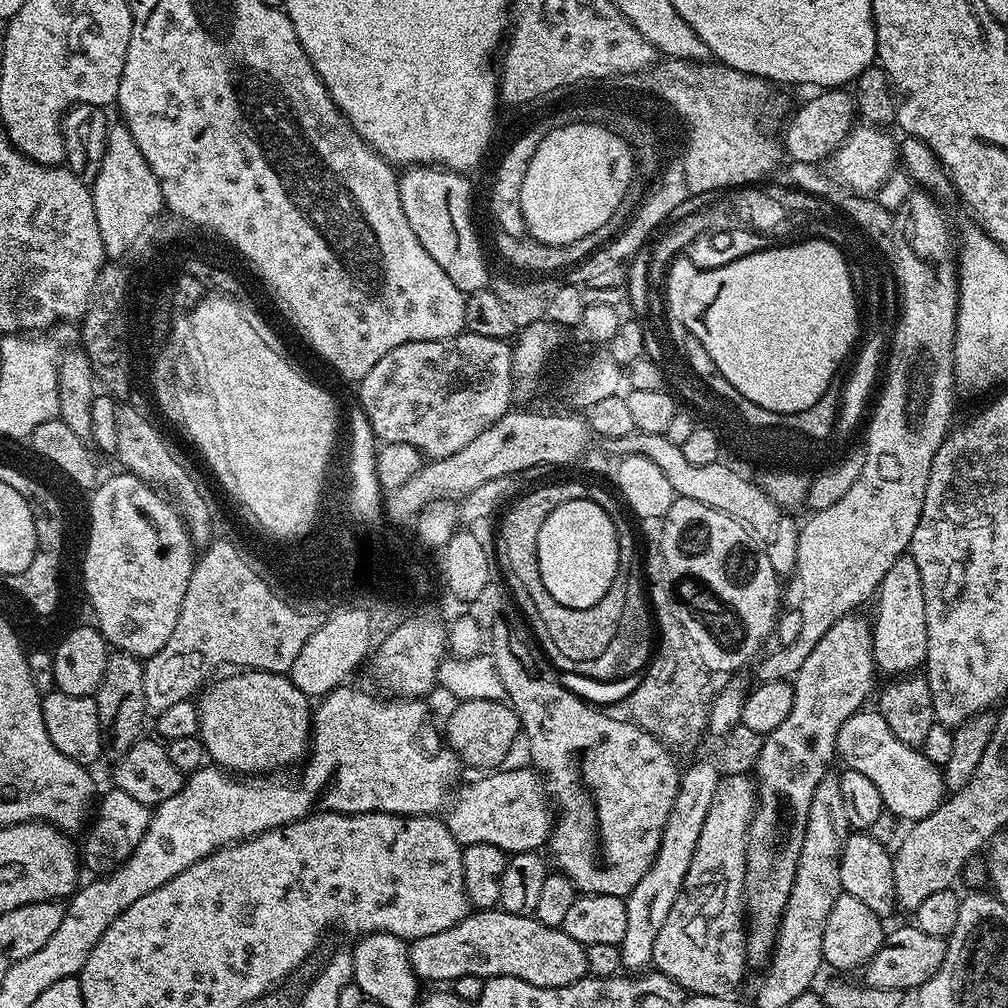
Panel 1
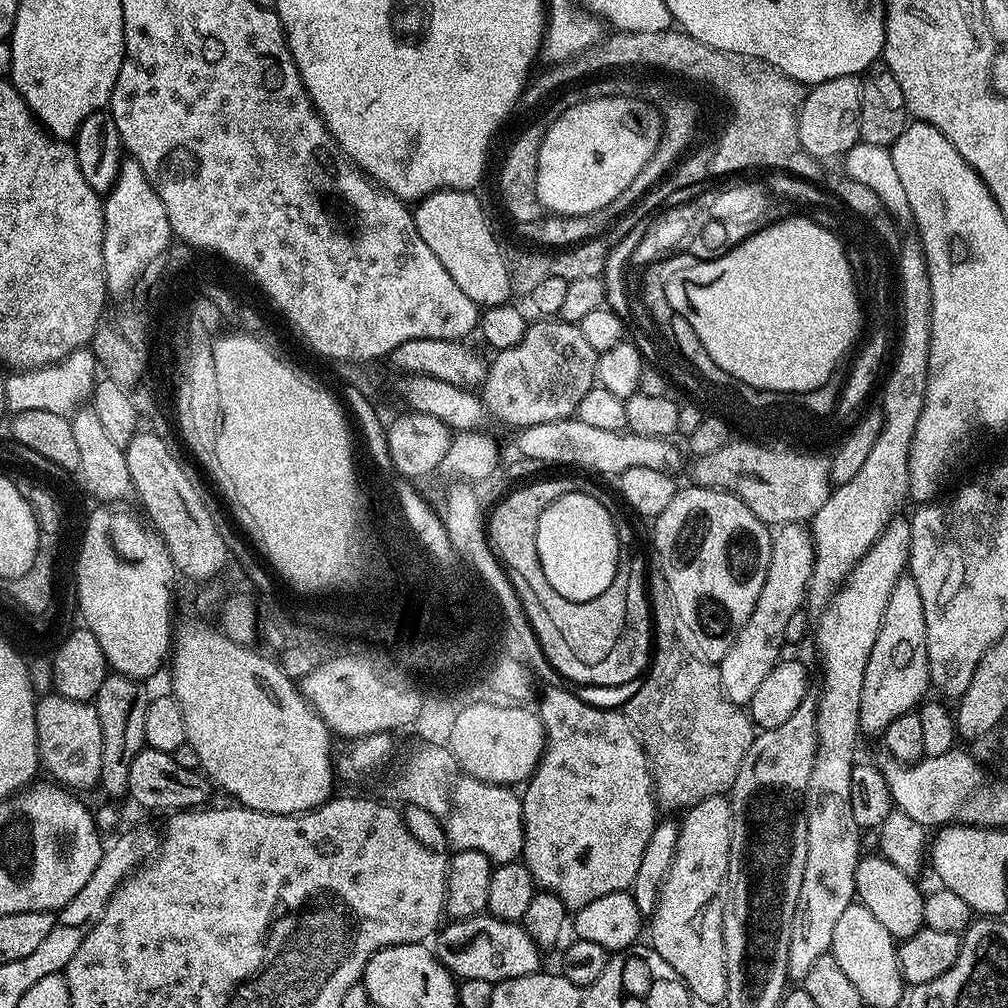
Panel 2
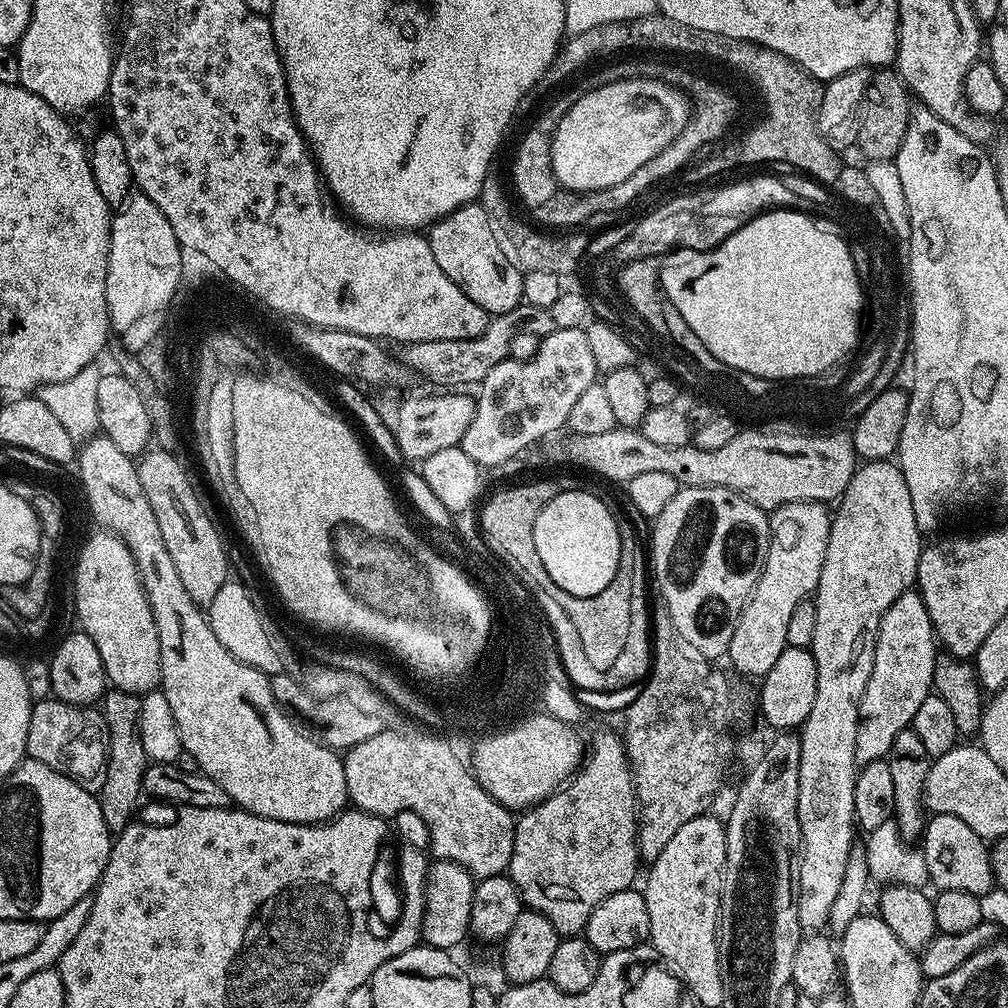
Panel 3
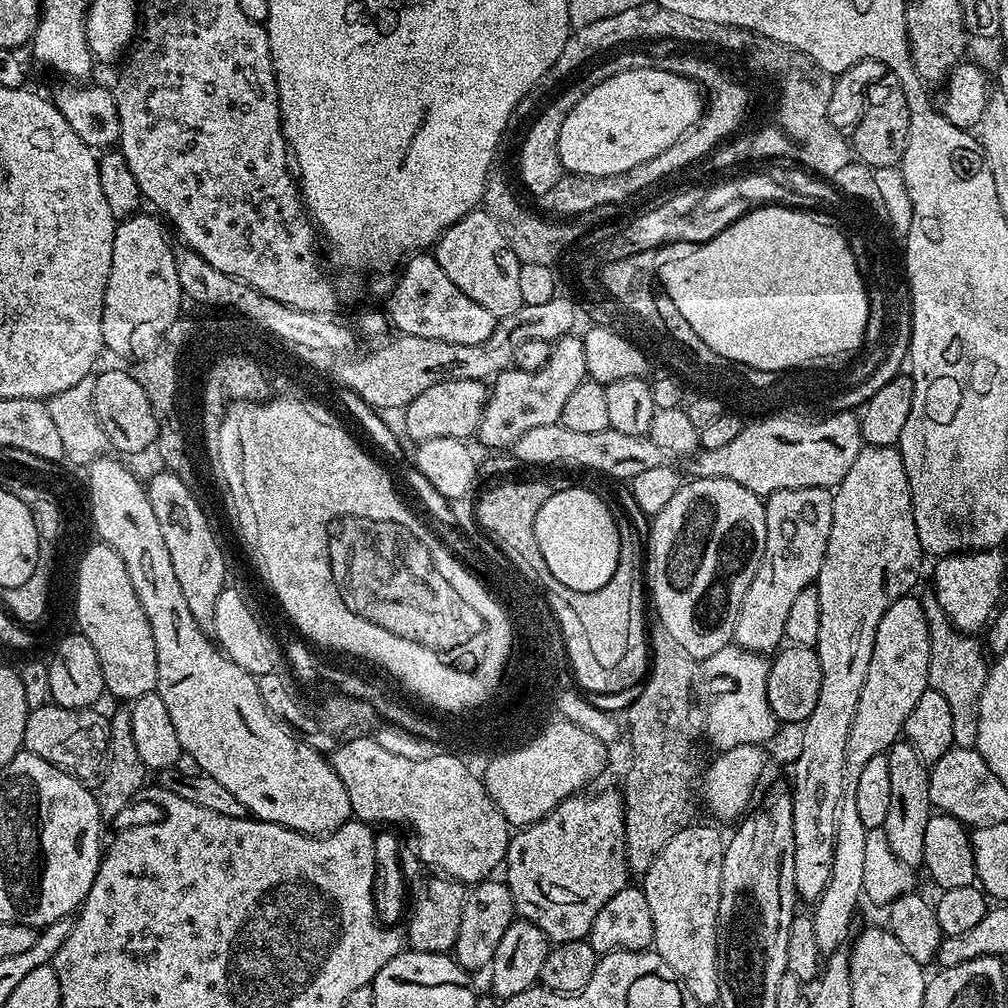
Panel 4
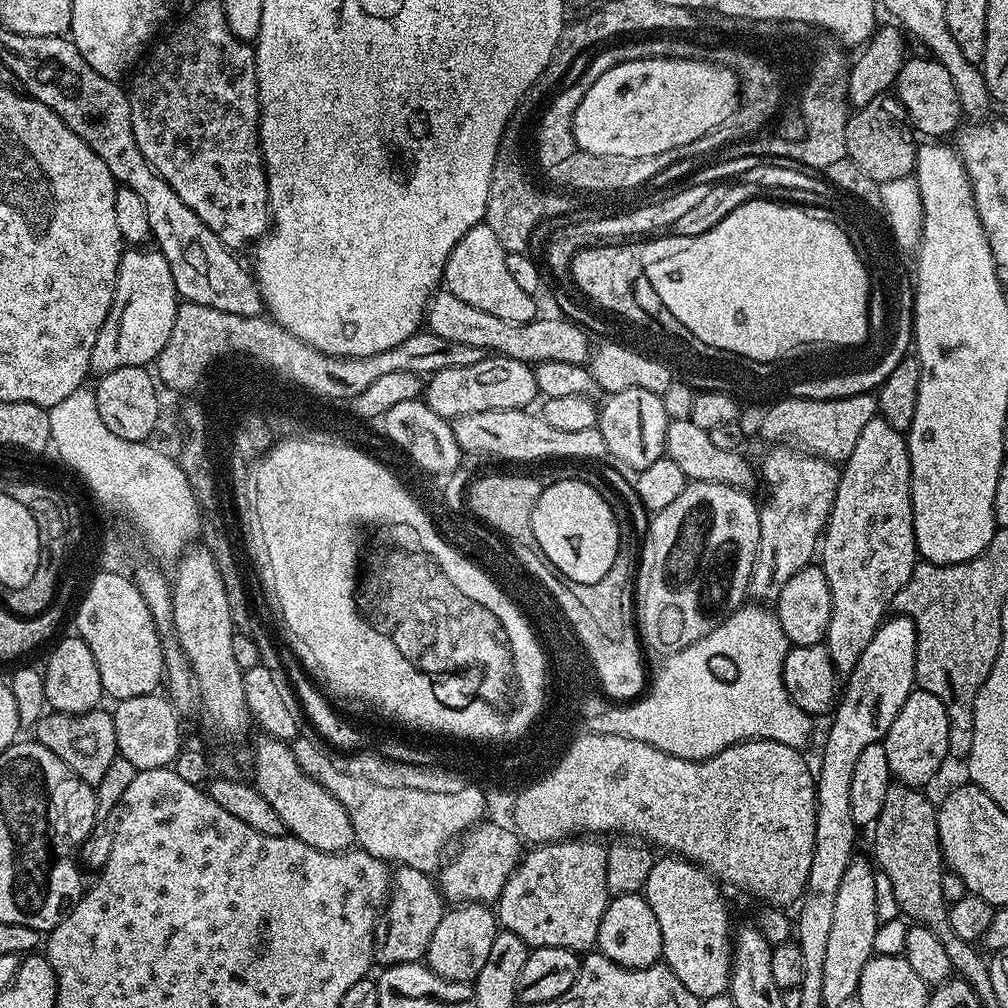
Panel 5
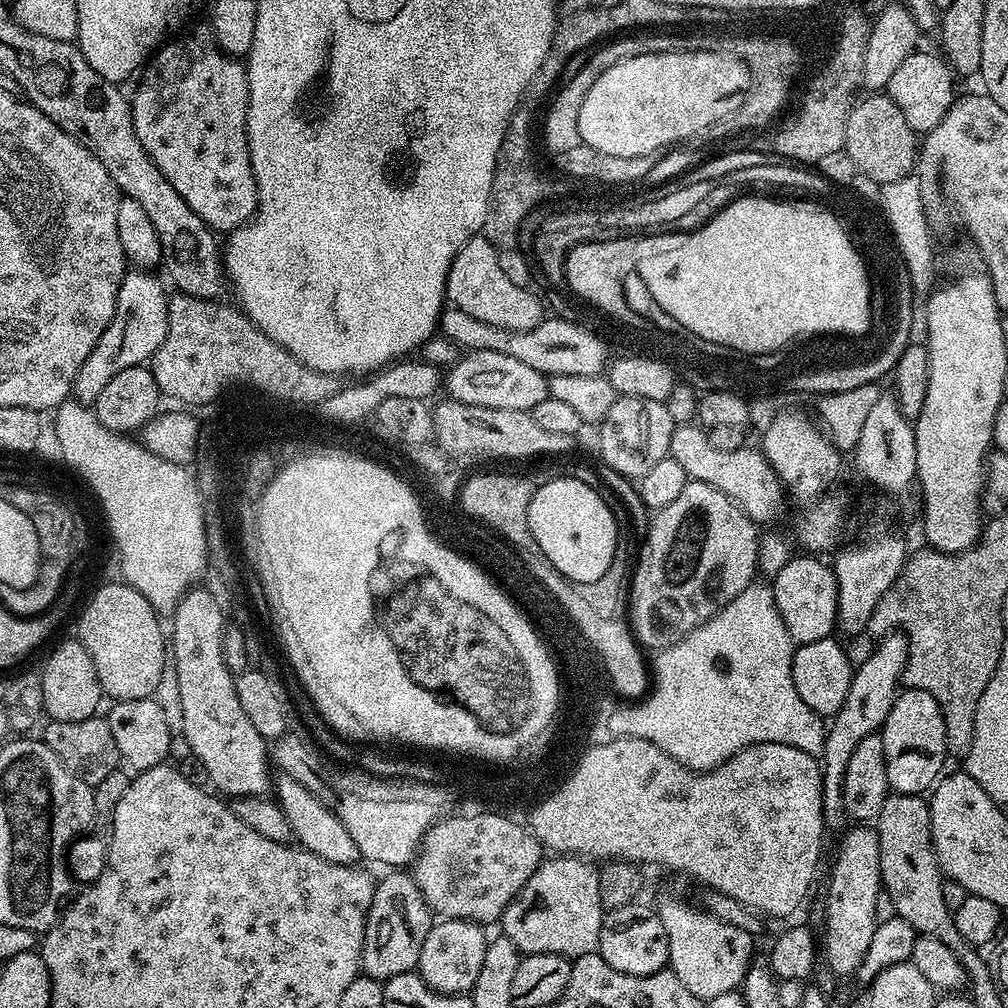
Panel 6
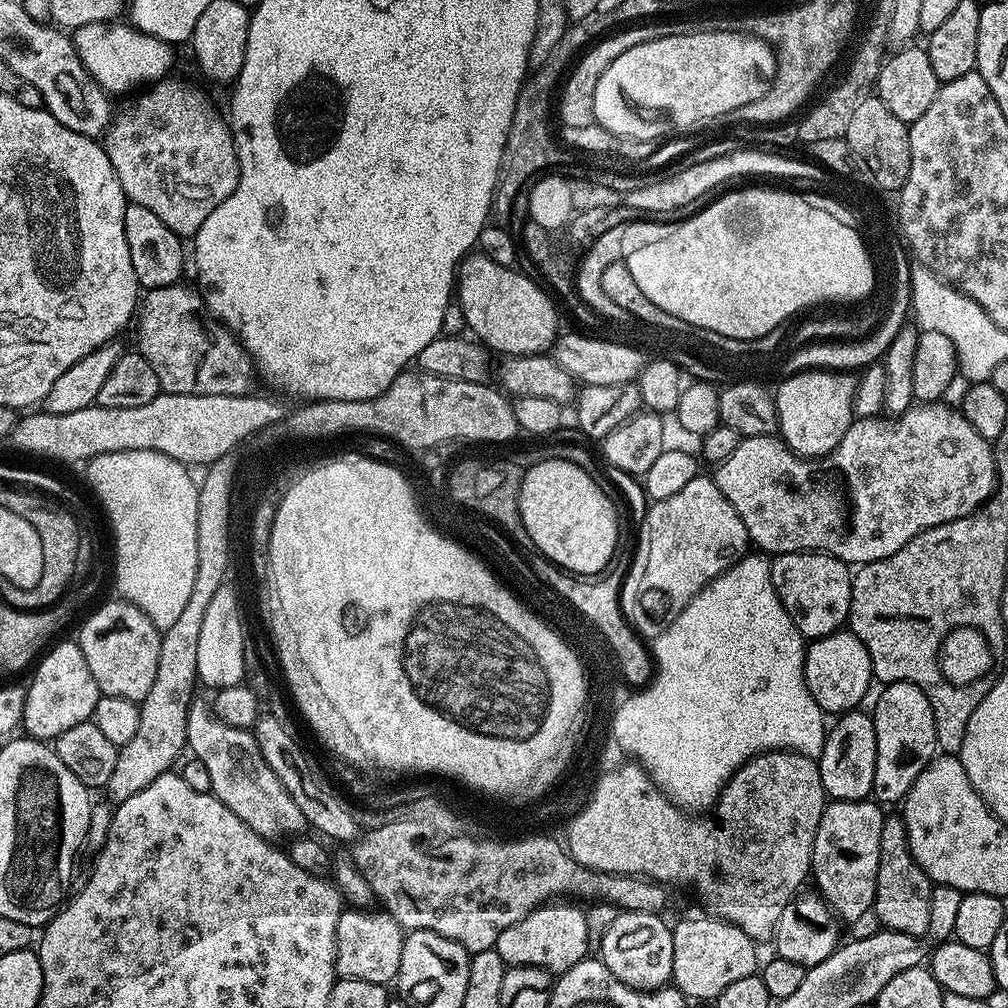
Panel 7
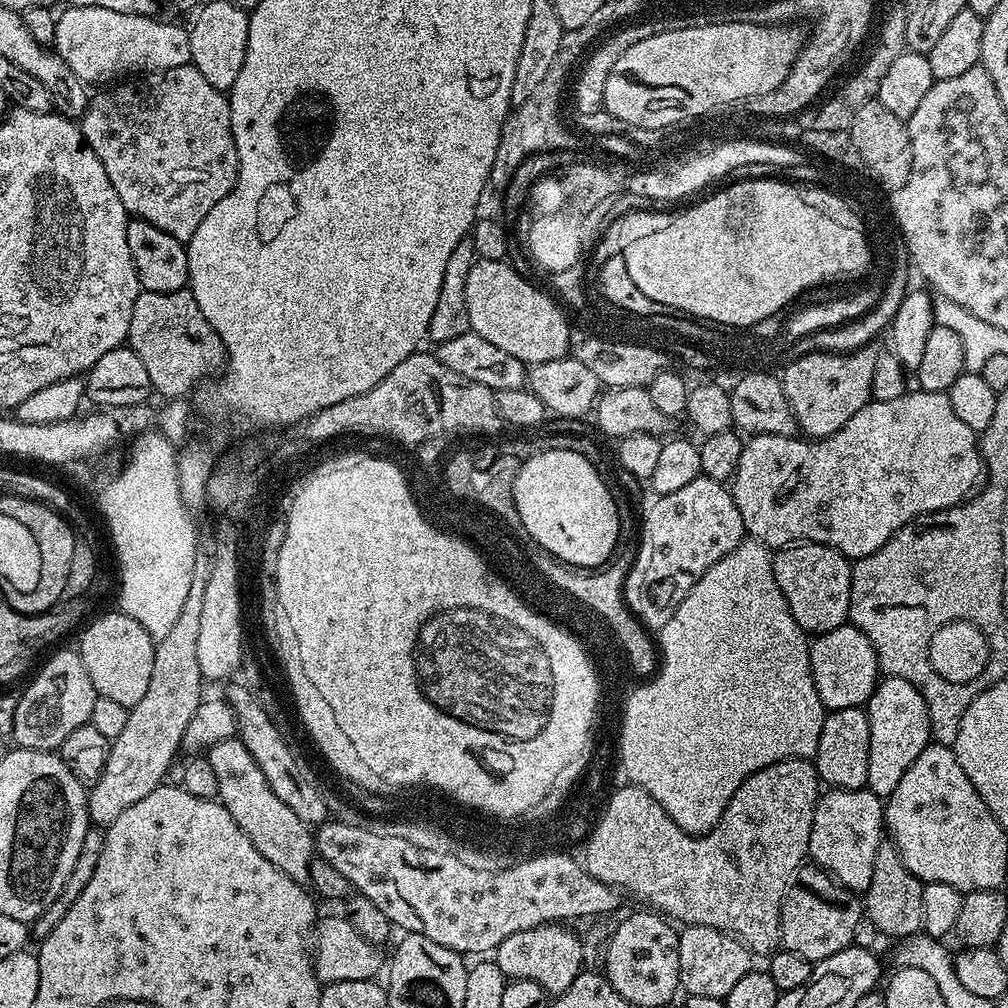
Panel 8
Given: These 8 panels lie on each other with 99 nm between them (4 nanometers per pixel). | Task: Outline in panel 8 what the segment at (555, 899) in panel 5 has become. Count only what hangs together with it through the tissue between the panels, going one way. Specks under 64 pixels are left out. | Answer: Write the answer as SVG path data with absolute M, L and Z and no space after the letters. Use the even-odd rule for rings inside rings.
M560 922L539 924L537 928L530 930L518 930L518 934L510 934L494 950L494 959L498 970L508 980L529 980L538 982L542 990L549 997L561 996L566 990L570 990L570 982L578 978L578 974L584 968L582 962L582 942L577 933L572 933L571 927Z

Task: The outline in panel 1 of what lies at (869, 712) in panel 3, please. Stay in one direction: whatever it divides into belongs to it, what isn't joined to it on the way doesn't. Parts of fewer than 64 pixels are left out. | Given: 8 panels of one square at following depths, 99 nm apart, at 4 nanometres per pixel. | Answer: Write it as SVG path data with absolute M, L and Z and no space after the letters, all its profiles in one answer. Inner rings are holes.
M911 554L899 556L886 570L886 578L882 578L880 587L874 597L876 604L876 620L872 625L872 653L877 669L885 672L885 677L899 678L925 667L928 655L926 654L926 598L922 598L922 574L918 574L918 562L914 562Z

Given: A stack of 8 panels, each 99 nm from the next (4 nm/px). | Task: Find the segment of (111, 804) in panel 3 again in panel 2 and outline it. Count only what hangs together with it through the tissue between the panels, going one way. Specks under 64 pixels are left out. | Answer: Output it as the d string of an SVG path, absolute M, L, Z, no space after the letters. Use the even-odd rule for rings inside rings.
M109 674L102 682L98 694L94 698L98 710L98 722L102 722L102 774L99 787L104 788L105 797L128 796L130 766L134 758L146 747L146 706L150 699L149 693L144 693L145 685L129 676Z

